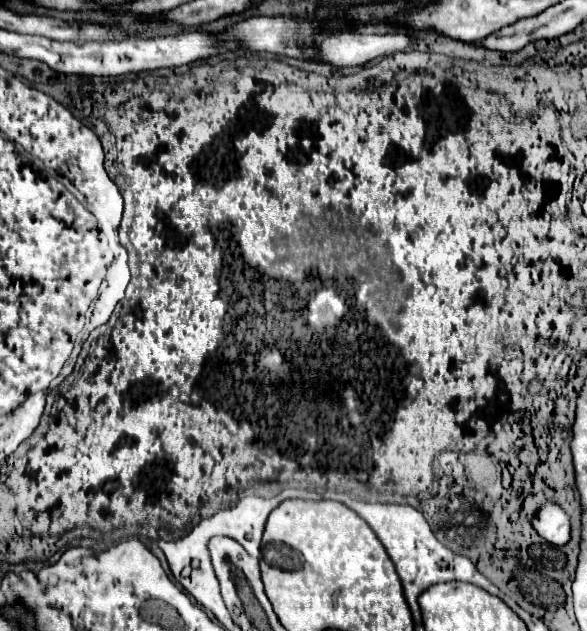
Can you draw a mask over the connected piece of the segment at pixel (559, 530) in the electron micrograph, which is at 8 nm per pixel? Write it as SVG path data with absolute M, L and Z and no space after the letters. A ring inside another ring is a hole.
M544 505L534 517L532 525L552 545L564 545L570 539L570 519L558 505Z

